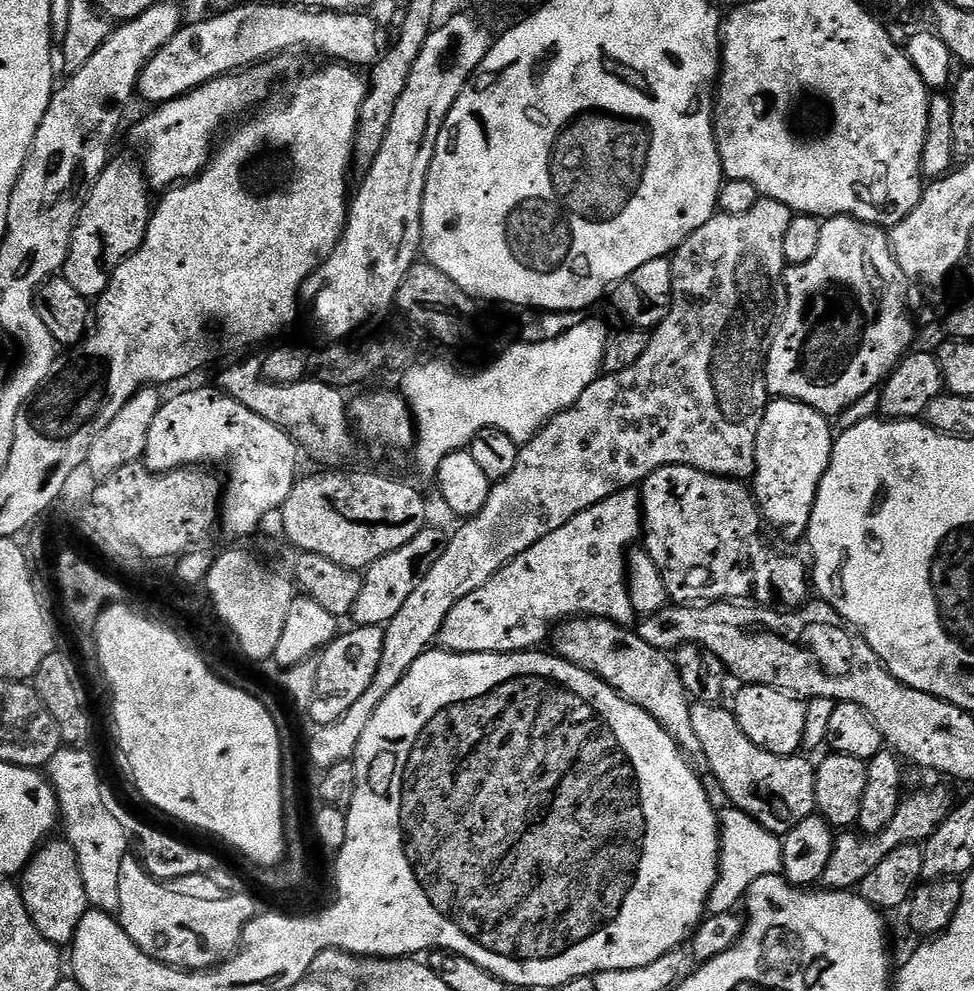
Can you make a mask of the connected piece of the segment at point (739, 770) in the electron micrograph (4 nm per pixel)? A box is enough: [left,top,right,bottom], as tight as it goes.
[690,702,816,838]

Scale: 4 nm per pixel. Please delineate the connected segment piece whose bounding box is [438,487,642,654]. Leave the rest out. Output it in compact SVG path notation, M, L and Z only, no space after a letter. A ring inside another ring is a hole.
M635 487L623 488L618 494L590 506L590 510L582 510L582 514L570 518L566 526L558 526L554 534L546 534L546 538L534 542L530 550L498 570L486 586L478 586L474 594L466 594L466 598L459 600L454 610L446 614L439 643L449 652L527 652L539 649L543 645L540 643L549 639L554 626L569 618L595 618L621 626L631 625L637 615L626 583L626 557L641 536L640 493Z

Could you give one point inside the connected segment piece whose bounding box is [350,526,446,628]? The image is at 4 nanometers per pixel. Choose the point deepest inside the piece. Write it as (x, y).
(386, 584)

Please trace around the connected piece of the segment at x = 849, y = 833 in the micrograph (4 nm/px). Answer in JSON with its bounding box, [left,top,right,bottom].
[821,788,954,891]

